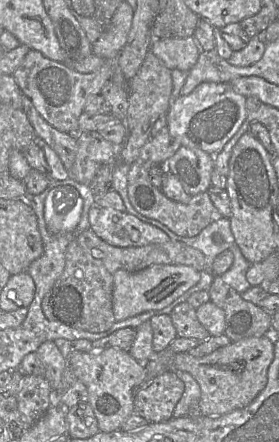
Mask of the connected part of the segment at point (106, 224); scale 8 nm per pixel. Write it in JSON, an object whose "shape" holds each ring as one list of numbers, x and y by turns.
{"shape":[[94,204,88,217,90,229,112,246,140,247,169,241,169,237,161,229,139,220,126,211]]}

